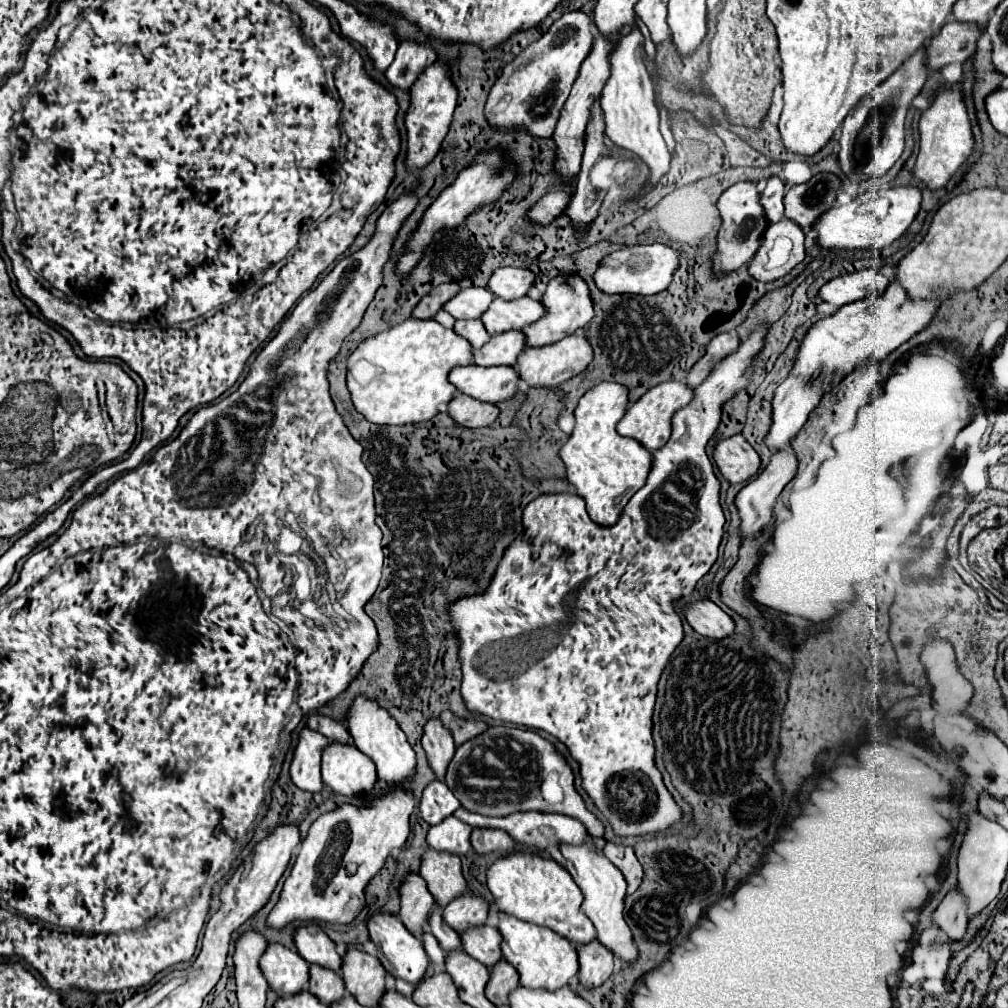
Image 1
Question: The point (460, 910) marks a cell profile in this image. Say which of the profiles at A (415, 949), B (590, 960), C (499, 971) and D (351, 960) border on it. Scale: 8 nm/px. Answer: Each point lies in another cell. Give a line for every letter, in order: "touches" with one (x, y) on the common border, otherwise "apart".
A: apart
B: apart
C: apart
D: apart

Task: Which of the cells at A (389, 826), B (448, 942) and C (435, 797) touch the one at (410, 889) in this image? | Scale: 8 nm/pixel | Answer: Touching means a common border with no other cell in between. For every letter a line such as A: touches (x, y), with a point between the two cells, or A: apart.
A: apart
B: touches (428, 916)
C: apart

